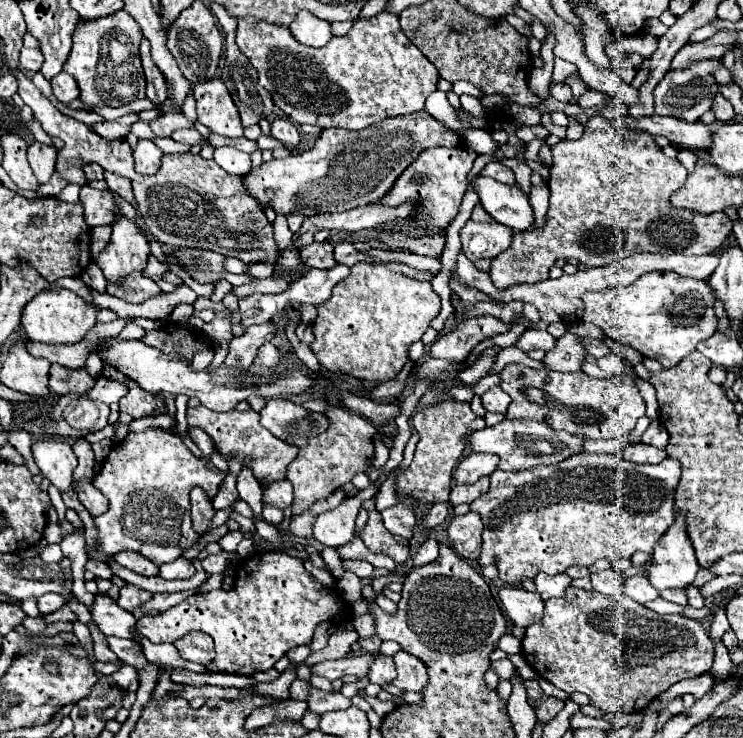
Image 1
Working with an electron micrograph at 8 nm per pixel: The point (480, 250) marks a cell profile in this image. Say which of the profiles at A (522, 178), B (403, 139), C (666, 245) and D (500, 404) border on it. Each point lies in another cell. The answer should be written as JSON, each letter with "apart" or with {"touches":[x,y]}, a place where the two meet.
{"A":"apart","B":"apart","C":{"touches":[506,248]},"D":"apart"}

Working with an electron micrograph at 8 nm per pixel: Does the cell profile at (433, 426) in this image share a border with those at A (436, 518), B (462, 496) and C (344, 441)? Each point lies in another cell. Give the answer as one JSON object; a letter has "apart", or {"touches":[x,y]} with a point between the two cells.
{"A":{"touches":[438,501]},"B":{"touches":[449,492]},"C":"apart"}

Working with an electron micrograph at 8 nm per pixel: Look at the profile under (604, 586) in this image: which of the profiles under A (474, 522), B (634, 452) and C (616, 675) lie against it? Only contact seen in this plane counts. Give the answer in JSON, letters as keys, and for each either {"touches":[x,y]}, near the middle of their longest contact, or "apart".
{"A":"apart","B":"apart","C":{"touches":[607,595]}}

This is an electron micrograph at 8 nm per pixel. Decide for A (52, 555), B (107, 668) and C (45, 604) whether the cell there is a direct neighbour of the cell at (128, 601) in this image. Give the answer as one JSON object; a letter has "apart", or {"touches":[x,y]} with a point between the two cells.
{"A":"apart","B":"apart","C":"apart"}

